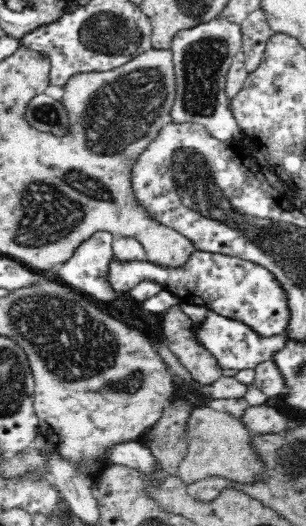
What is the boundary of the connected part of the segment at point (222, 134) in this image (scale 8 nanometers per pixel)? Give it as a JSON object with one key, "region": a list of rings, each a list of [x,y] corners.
{"region":[[[222,16],[210,22],[198,23],[188,30],[178,31],[171,50],[175,70],[175,101],[171,120],[179,125],[184,122],[198,123],[221,141],[238,140],[240,130],[229,107],[225,84],[234,57],[243,51],[240,25]]]}

